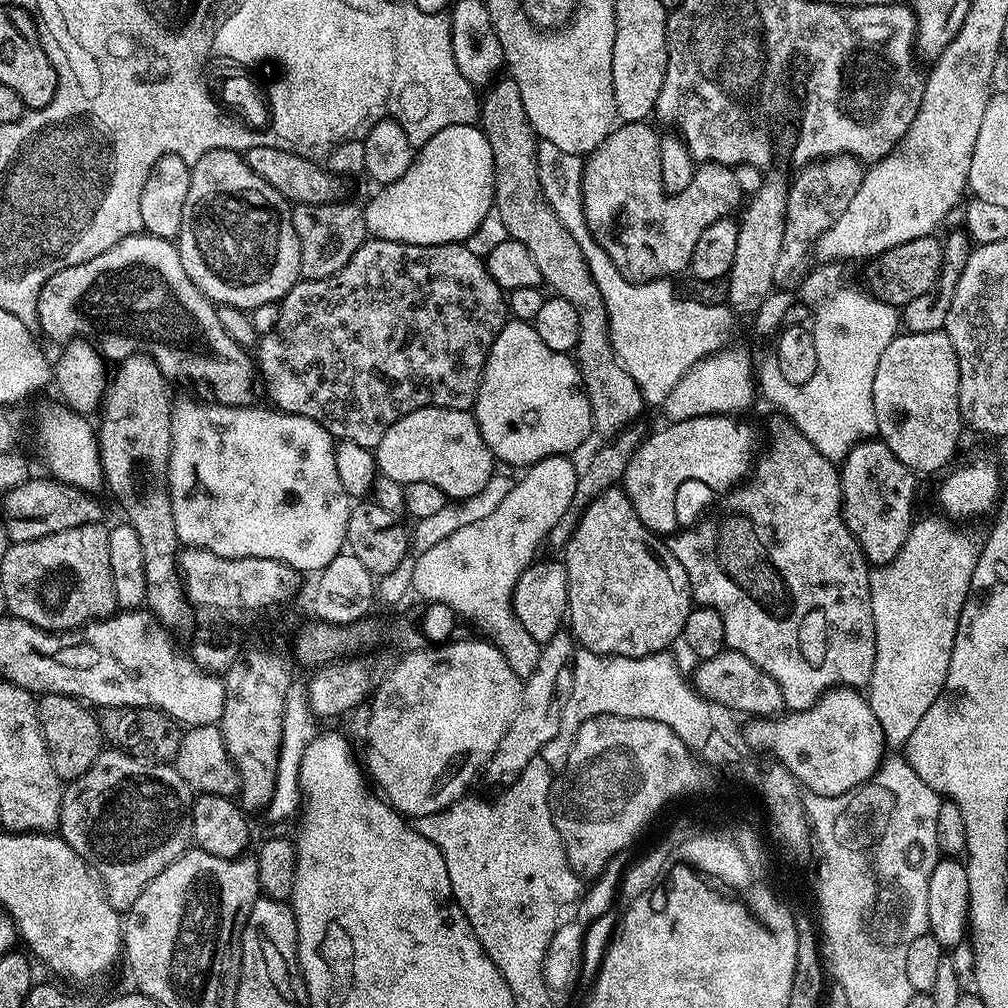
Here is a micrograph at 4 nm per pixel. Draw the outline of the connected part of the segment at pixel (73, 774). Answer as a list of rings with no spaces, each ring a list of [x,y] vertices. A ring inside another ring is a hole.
[[[51,694],[39,697],[36,713],[50,754],[50,762],[54,762],[54,770],[61,781],[71,782],[84,776],[86,770],[94,766],[94,758],[98,758],[102,750],[102,733],[97,713],[73,697]]]

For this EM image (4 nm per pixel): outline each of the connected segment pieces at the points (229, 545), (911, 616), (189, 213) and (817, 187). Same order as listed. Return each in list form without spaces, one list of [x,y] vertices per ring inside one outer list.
[[[179,404],[172,410],[172,445],[168,459],[168,493],[172,499],[174,522],[178,530],[181,545],[190,548],[205,548],[208,552],[218,554],[222,558],[237,560],[238,558],[270,558],[281,560],[296,568],[302,574],[319,574],[324,567],[341,555],[346,548],[346,526],[350,522],[352,504],[346,490],[342,490],[342,481],[338,479],[338,468],[334,466],[334,454],[337,441],[318,422],[305,416],[293,416],[278,410],[266,408],[248,408],[249,406],[233,406],[230,404]]]
[[[932,516],[926,517],[925,520],[917,519],[913,523],[910,534],[902,546],[902,550],[898,550],[898,554],[888,564],[873,567],[868,577],[870,606],[872,607],[872,617],[874,618],[874,642],[876,645],[874,646],[872,676],[868,679],[866,685],[866,699],[870,710],[874,710],[874,718],[878,720],[878,726],[882,728],[882,734],[884,735],[884,743],[888,746],[892,746],[892,744],[900,744],[900,746],[907,745],[910,734],[914,734],[918,722],[922,722],[926,710],[930,710],[930,706],[934,706],[934,702],[940,697],[941,692],[944,691],[944,679],[950,670],[950,658],[954,650],[954,638],[958,634],[958,622],[960,621],[960,615],[968,597],[970,582],[974,578],[974,566],[980,557],[982,536],[979,536],[976,532],[966,533],[960,528],[951,528],[948,525],[951,523],[947,519],[939,519],[935,520]]]
[[[210,150],[197,164],[191,165],[190,190],[182,206],[182,226],[178,247],[182,266],[190,274],[190,282],[213,304],[225,308],[251,310],[275,304],[301,279],[300,243],[292,225],[292,208],[278,190],[270,186],[254,170],[250,170],[239,151]]]
[[[829,156],[819,162],[812,162],[788,190],[788,205],[784,215],[782,250],[778,254],[775,283],[792,284],[801,279],[805,271],[804,259],[810,256],[816,240],[850,206],[850,198],[860,185],[862,175],[861,161],[855,156]]]

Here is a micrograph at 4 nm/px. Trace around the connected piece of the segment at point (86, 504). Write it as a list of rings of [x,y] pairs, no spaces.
[[[30,478],[22,486],[14,486],[9,492],[3,493],[4,500],[4,516],[2,522],[6,526],[9,537],[15,543],[21,544],[27,540],[37,540],[38,538],[46,538],[50,534],[62,534],[62,530],[74,530],[74,526],[86,526],[87,524],[101,523],[105,518],[104,504],[93,493],[82,490],[78,486],[70,486],[69,484],[61,484],[55,478],[47,478],[48,480],[36,480]]]

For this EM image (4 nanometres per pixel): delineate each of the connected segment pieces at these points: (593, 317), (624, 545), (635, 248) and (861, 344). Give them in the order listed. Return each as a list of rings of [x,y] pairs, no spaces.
[[[497,78],[487,85],[485,94],[479,101],[480,114],[478,127],[486,134],[486,142],[490,142],[490,150],[494,154],[494,170],[496,171],[496,199],[494,207],[502,216],[511,239],[522,242],[526,250],[530,250],[530,258],[540,271],[540,279],[545,285],[552,287],[557,296],[566,298],[574,310],[578,310],[578,343],[574,349],[574,359],[580,365],[580,377],[584,379],[584,389],[592,411],[592,426],[604,438],[612,438],[617,432],[635,425],[640,411],[646,408],[642,394],[626,374],[626,370],[616,358],[612,349],[612,338],[608,335],[608,315],[606,302],[602,298],[602,290],[598,290],[598,282],[590,274],[590,266],[586,266],[586,258],[578,242],[570,232],[558,222],[554,210],[543,196],[539,185],[536,146],[538,137],[526,118],[526,110],[522,106],[522,94],[518,91],[518,82],[510,78]]]
[[[620,486],[598,494],[581,514],[576,529],[562,548],[562,563],[568,579],[566,624],[573,641],[583,651],[603,656],[649,656],[671,649],[671,644],[681,639],[686,618],[694,607],[692,591],[682,562],[678,562],[671,547],[660,540],[663,539],[638,518],[630,498]]]
[[[624,122],[619,126],[613,127],[607,138],[603,140],[592,152],[587,153],[584,160],[584,173],[582,174],[582,202],[584,203],[585,218],[588,223],[588,229],[592,236],[602,246],[602,250],[606,250],[606,254],[610,254],[610,260],[618,266],[618,270],[627,280],[663,280],[672,278],[675,272],[680,272],[689,267],[692,263],[692,255],[694,254],[694,246],[698,242],[698,238],[702,238],[702,230],[706,230],[706,226],[710,226],[715,220],[722,220],[733,215],[732,211],[736,207],[739,209],[742,204],[742,195],[736,182],[734,182],[733,169],[726,164],[700,164],[696,172],[690,178],[690,184],[686,186],[686,190],[675,193],[671,196],[664,191],[662,186],[662,170],[660,169],[660,136],[651,128],[648,122]]]
[[[824,262],[816,268],[812,273],[809,271],[807,275],[803,277],[802,285],[804,284],[804,292],[807,303],[814,306],[814,315],[810,320],[810,327],[812,329],[812,337],[814,338],[814,351],[818,353],[818,366],[814,370],[814,374],[804,384],[795,388],[792,386],[781,387],[781,392],[776,389],[776,380],[778,384],[778,369],[775,359],[768,358],[768,360],[759,361],[758,364],[758,392],[762,397],[765,396],[770,403],[776,408],[781,408],[785,412],[787,419],[797,428],[798,431],[810,442],[810,446],[814,446],[814,450],[818,450],[818,454],[822,454],[827,460],[833,462],[842,462],[850,454],[850,450],[854,445],[860,444],[864,440],[871,440],[877,435],[876,430],[876,415],[874,414],[874,374],[878,370],[878,358],[882,358],[883,352],[886,351],[886,346],[890,346],[890,342],[894,339],[902,328],[902,316],[893,304],[888,304],[884,300],[880,300],[876,294],[871,291],[863,292],[860,288],[855,288],[852,284],[847,284],[844,281],[844,272],[839,263],[836,262]]]

